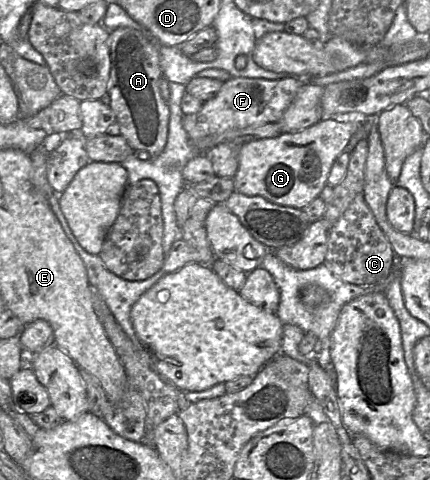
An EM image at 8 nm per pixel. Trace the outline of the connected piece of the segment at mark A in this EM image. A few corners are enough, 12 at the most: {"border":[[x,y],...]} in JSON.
{"border":[[133,28],[109,36],[110,108],[134,150],[158,157],[170,110],[159,52]]}

